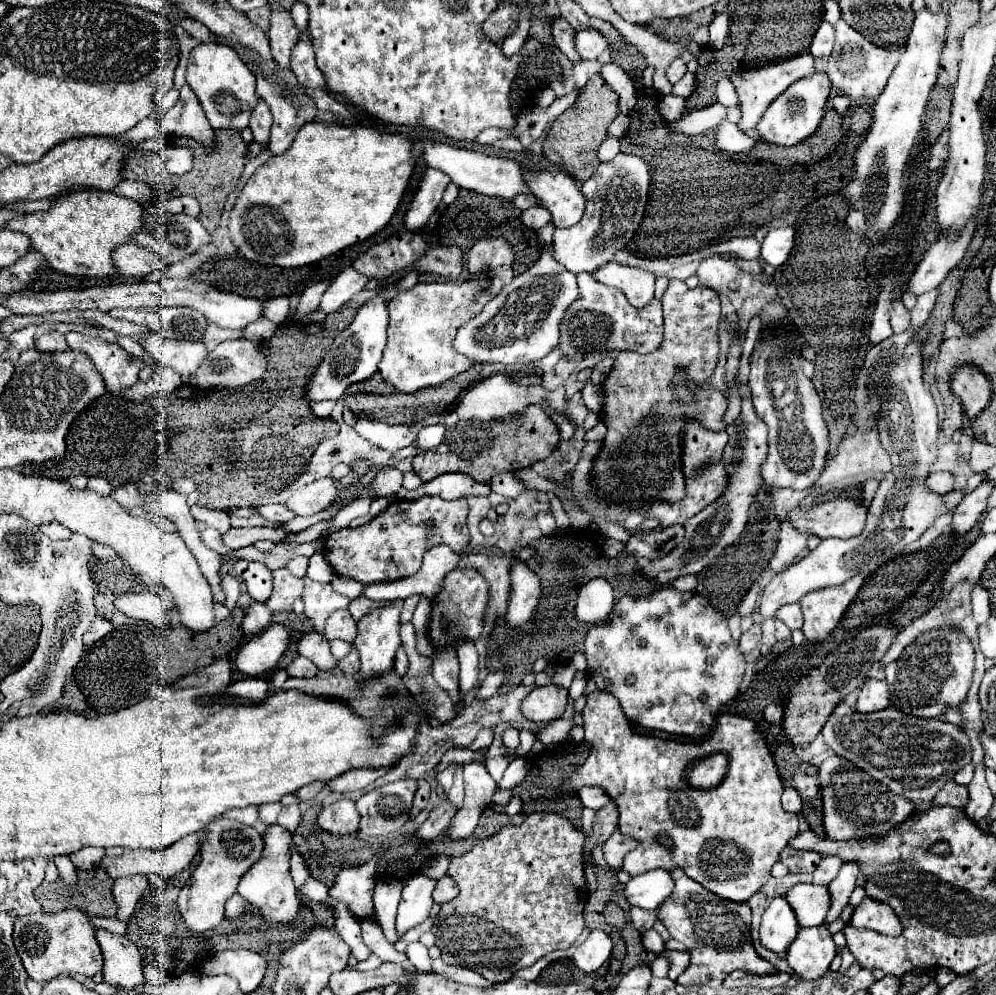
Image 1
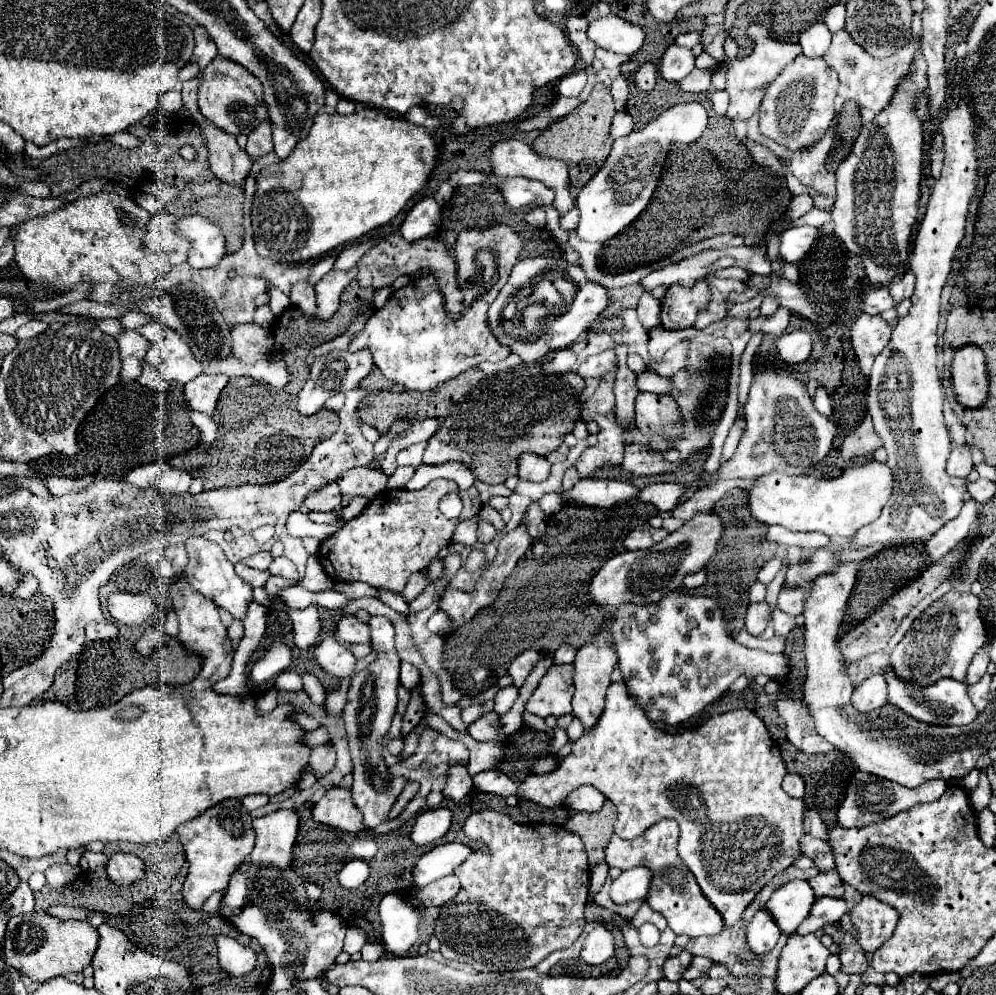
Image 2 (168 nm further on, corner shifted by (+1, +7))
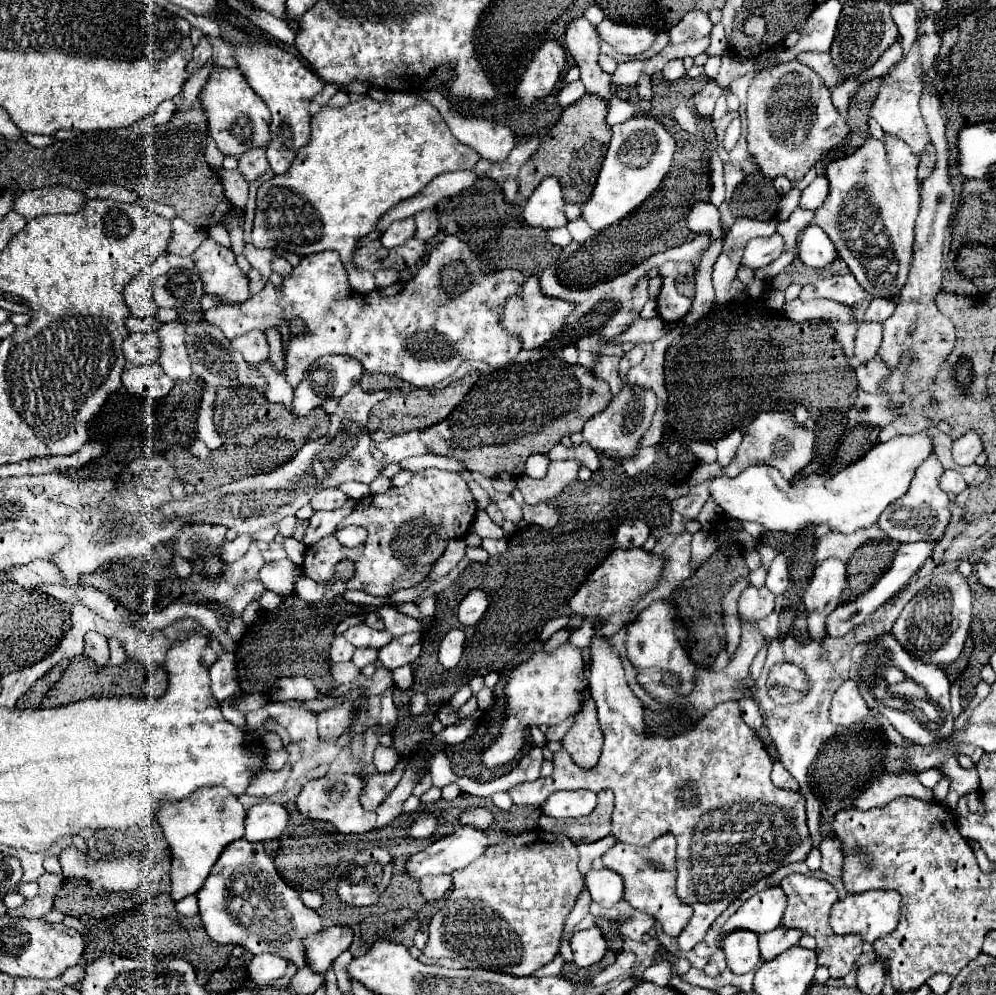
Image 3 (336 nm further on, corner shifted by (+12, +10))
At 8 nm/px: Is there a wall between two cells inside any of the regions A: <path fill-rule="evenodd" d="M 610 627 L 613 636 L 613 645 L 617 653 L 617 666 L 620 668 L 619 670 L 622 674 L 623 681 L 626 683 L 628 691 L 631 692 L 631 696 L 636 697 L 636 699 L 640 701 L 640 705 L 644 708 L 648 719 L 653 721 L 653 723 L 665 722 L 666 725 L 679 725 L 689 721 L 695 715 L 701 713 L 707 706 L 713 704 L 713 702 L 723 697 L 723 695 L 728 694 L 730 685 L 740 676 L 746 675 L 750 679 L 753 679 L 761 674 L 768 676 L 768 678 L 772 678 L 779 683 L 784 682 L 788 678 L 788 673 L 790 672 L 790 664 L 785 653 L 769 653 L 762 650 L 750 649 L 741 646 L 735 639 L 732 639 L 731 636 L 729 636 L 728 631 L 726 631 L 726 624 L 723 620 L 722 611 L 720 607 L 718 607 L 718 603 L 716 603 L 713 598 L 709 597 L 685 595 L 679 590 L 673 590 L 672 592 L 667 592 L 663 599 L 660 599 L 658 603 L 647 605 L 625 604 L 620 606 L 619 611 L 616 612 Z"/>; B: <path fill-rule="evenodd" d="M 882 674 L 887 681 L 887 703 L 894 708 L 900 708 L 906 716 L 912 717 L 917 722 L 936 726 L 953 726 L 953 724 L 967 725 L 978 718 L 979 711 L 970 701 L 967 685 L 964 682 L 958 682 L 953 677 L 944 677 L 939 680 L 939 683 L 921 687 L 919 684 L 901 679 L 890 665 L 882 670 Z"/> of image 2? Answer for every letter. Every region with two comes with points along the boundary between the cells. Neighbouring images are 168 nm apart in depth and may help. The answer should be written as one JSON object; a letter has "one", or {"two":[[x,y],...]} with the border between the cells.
{"A":"one","B":"one"}

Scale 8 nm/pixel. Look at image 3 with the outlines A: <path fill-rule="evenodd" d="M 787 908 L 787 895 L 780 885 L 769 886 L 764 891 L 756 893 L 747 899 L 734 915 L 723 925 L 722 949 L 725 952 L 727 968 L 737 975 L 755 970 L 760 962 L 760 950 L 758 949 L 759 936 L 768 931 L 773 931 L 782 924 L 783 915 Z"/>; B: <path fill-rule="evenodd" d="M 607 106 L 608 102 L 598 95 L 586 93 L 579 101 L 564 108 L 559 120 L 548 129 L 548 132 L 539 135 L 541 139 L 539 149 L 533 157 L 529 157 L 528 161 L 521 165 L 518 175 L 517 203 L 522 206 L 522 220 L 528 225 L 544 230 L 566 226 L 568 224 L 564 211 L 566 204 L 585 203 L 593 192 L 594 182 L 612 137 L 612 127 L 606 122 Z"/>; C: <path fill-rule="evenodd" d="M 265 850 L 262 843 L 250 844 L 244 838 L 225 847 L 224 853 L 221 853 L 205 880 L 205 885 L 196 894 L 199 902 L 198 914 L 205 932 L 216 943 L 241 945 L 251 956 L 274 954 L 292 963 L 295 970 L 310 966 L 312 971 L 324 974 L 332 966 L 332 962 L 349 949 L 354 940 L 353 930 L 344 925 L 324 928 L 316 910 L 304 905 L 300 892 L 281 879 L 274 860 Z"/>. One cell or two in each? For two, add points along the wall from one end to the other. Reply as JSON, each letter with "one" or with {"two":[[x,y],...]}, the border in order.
{"A":{"two":[[723,935],[734,928],[746,928],[759,935]]},"B":{"two":[[520,203],[546,176],[553,176],[556,179],[561,188],[562,199],[566,203]]},"C":{"two":[[323,927],[319,932],[312,933],[303,942],[309,965]]}}

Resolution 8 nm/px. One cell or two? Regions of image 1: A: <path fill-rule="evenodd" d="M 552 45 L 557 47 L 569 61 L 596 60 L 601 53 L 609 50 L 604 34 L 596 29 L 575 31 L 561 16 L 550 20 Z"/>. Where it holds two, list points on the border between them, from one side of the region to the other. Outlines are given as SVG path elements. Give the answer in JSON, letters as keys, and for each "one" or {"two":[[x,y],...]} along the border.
{"A":{"two":[[576,31],[573,44],[580,59]]}}

